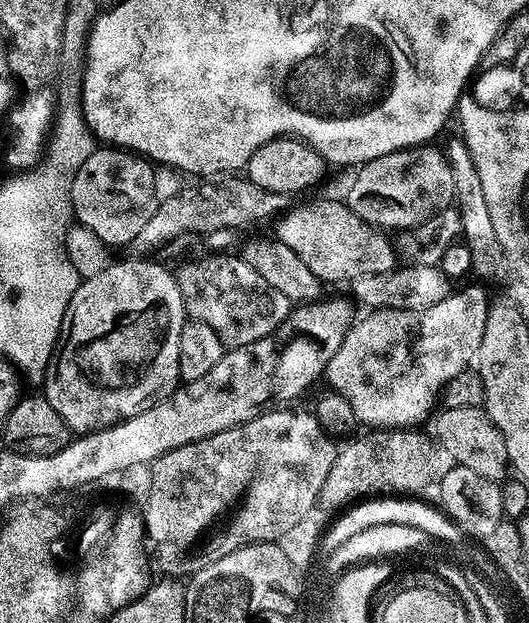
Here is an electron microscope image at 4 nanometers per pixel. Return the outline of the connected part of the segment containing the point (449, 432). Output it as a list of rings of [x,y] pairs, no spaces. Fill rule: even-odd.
[[[445,407],[432,416],[432,423],[431,434],[434,440],[448,458],[449,455],[453,458],[454,464],[467,469],[475,469],[479,477],[487,477],[492,483],[501,483],[508,476],[505,474],[510,474],[511,468],[503,433],[499,433],[499,429],[489,420],[489,415],[482,408],[451,409]]]

